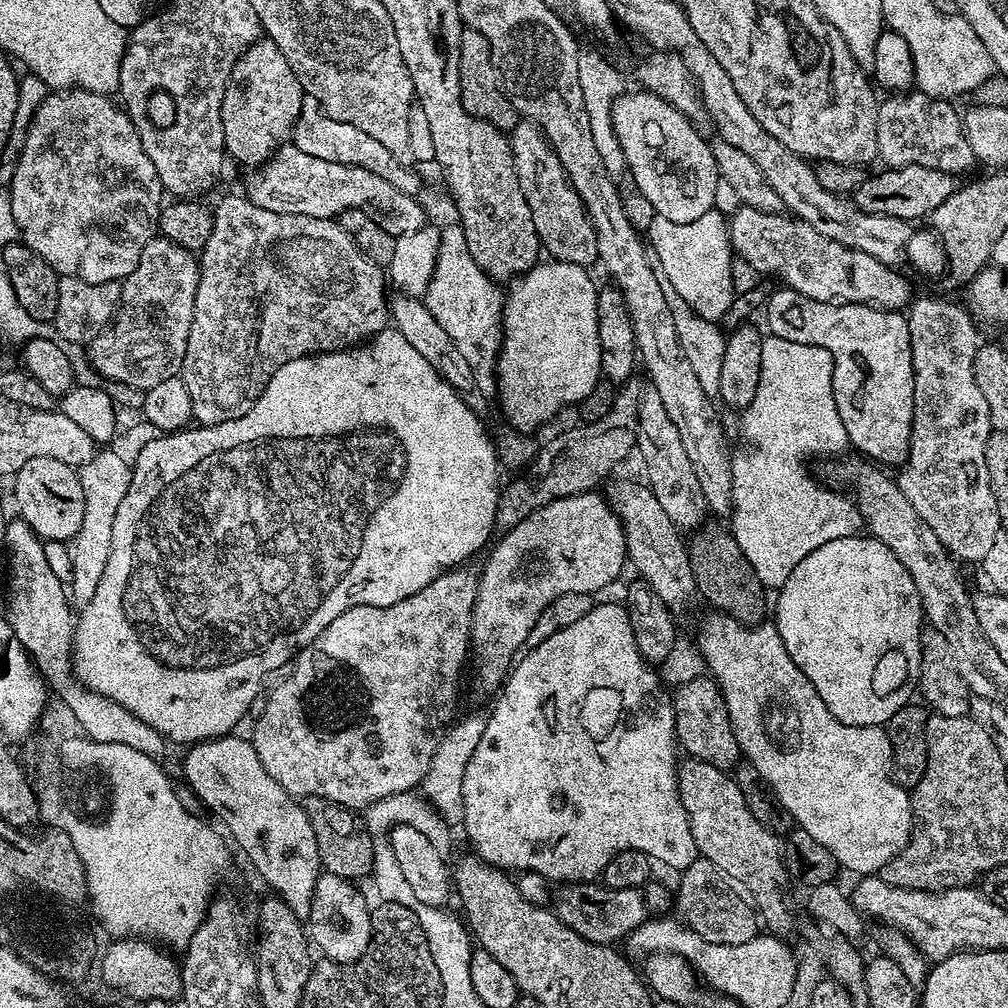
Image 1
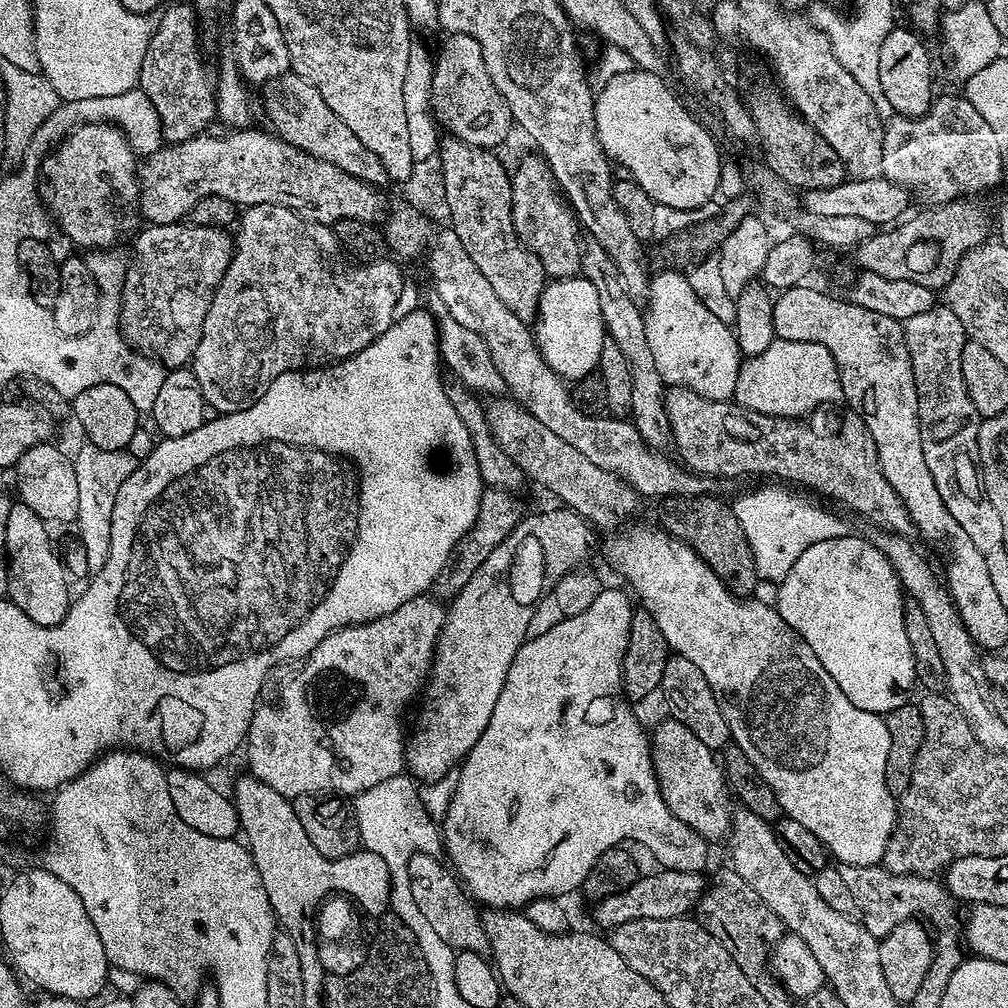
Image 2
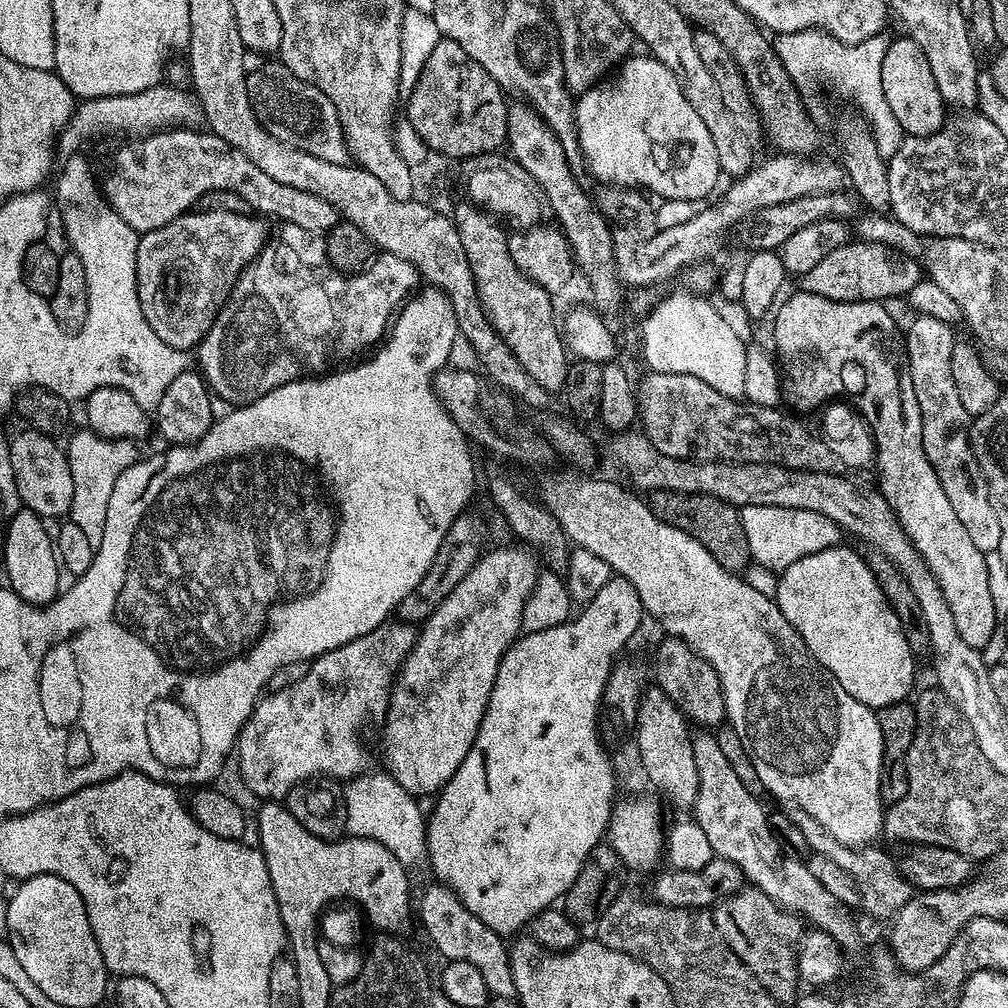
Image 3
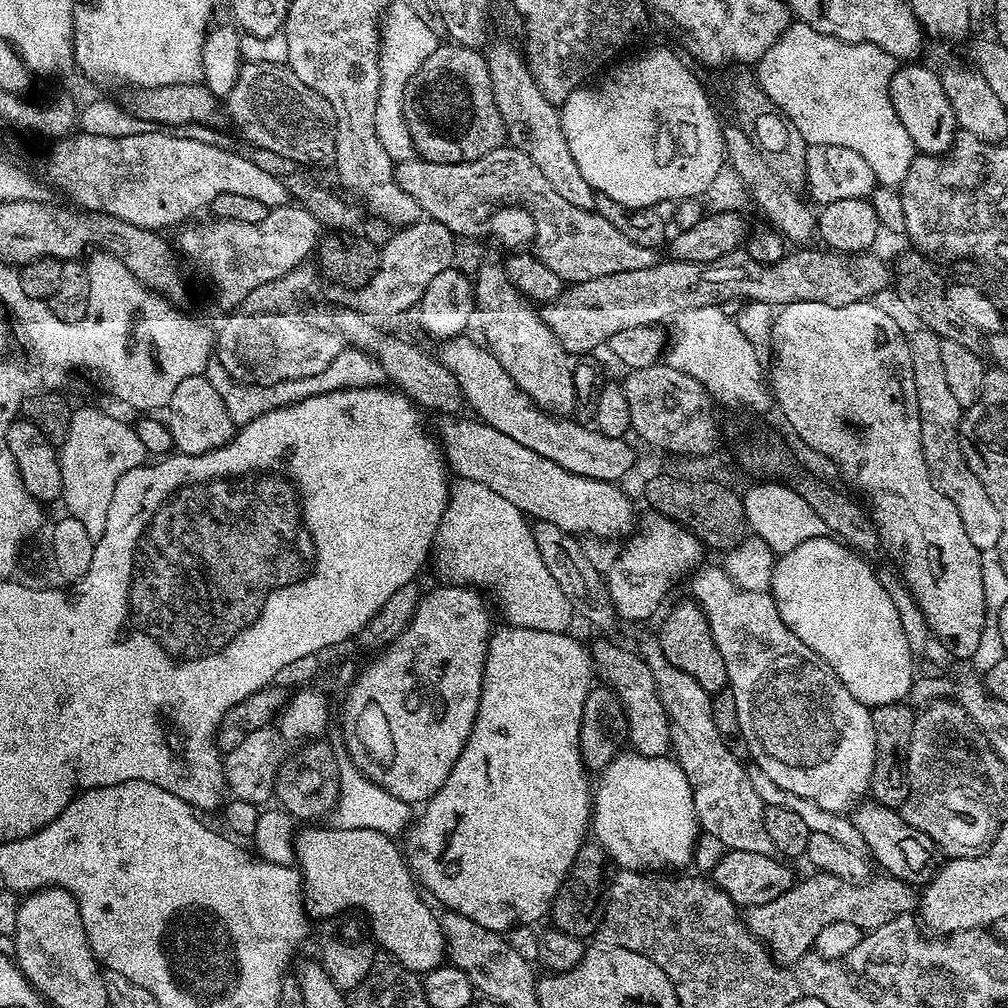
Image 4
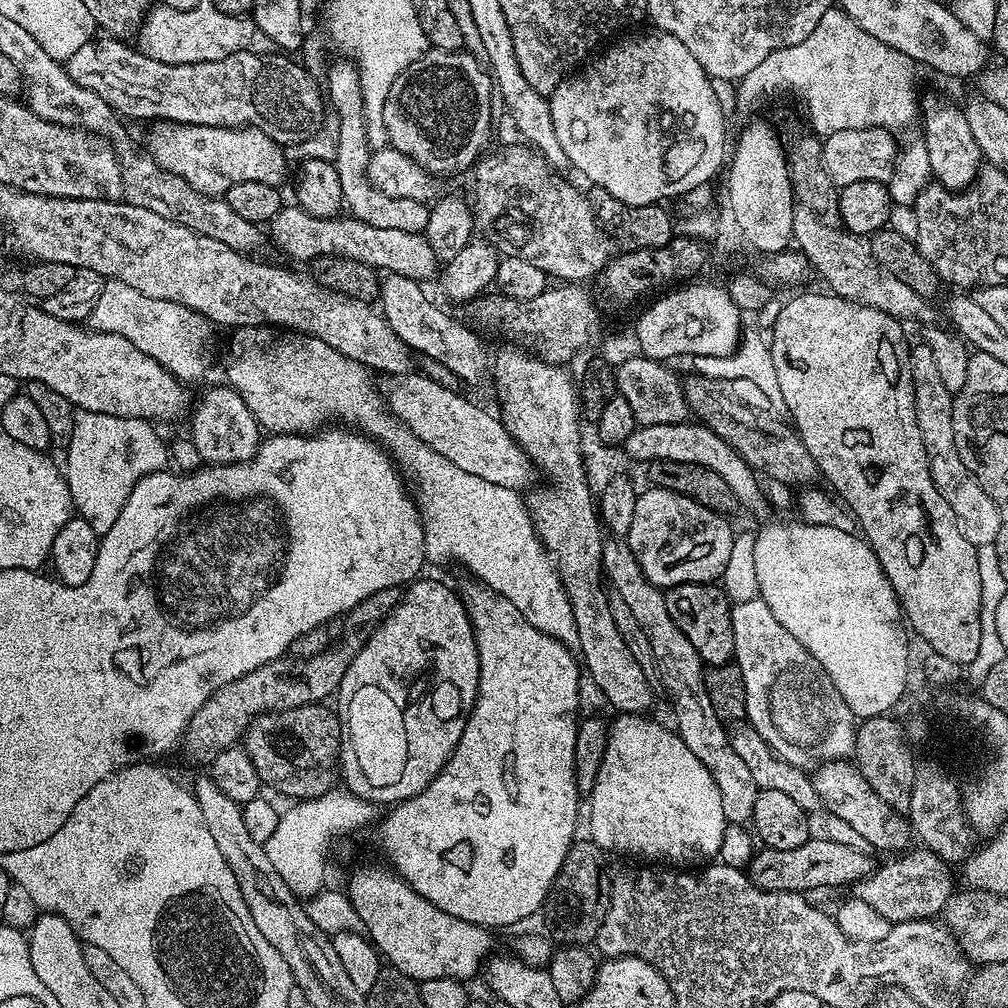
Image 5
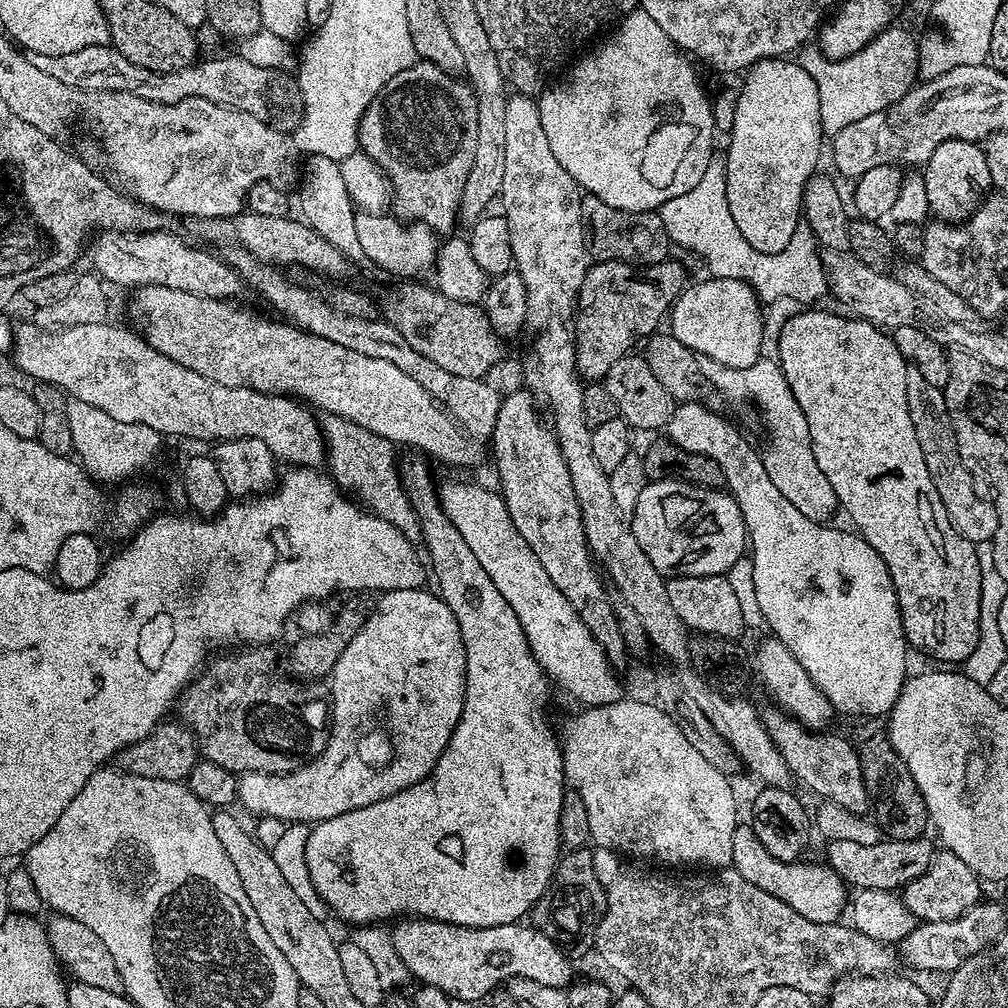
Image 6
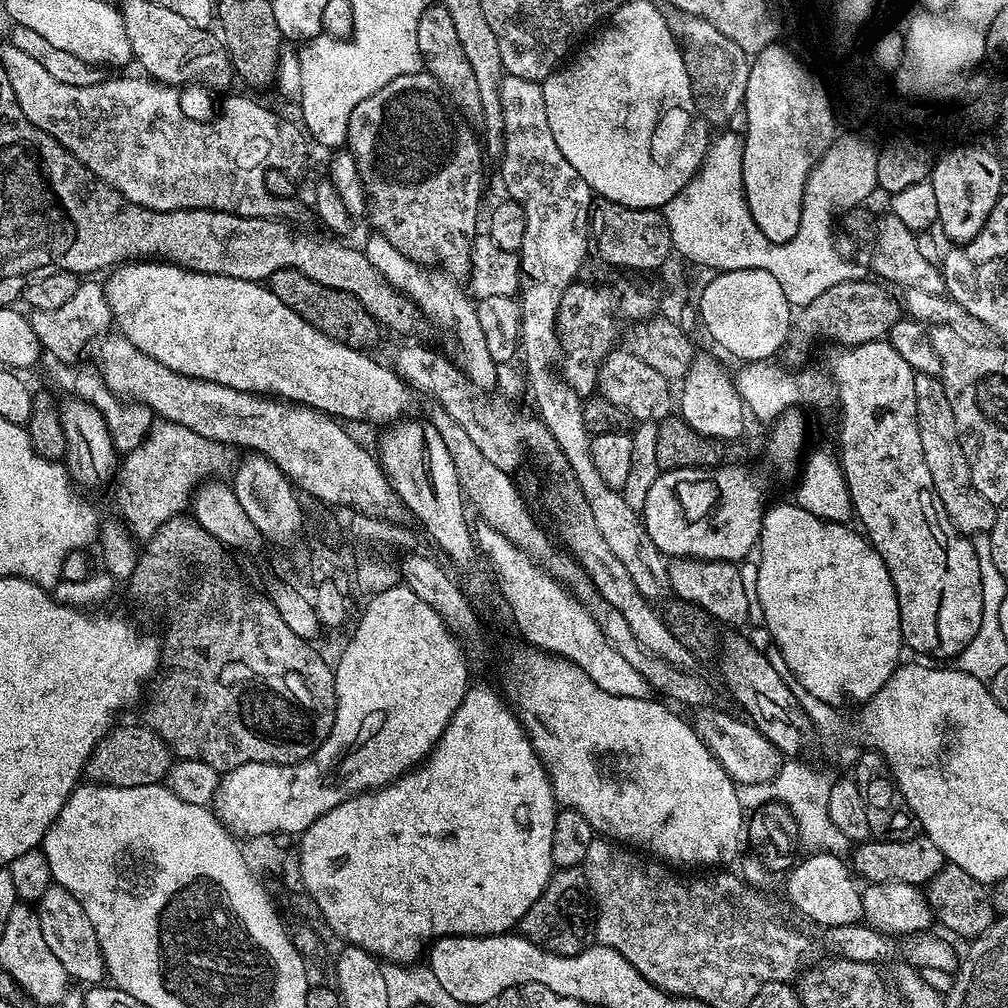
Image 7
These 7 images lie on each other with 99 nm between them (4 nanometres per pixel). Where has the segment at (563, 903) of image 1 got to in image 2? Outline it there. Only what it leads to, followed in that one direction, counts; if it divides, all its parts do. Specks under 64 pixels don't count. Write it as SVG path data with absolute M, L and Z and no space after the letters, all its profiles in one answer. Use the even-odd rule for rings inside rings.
M673 868L641 875L626 890L605 900L595 901L597 929L611 930L617 924L642 918L678 918L687 916L699 905L706 887L704 872L679 872Z

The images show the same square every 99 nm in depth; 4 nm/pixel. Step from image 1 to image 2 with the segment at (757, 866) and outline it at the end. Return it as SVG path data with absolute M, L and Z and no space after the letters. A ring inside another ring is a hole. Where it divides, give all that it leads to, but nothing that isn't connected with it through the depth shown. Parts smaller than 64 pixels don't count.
M669 718L656 729L651 729L652 765L658 778L658 786L670 814L678 822L686 822L704 840L723 841L729 835L732 813L728 808L730 792L717 753L701 742L681 720Z

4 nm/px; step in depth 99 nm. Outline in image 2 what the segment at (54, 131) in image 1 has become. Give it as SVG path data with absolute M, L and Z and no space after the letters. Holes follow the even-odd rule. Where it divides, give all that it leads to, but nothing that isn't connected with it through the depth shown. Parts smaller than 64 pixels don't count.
M81 124L72 130L56 154L44 160L44 196L66 239L73 240L80 248L108 250L119 245L116 243L123 232L137 227L138 156L113 124Z

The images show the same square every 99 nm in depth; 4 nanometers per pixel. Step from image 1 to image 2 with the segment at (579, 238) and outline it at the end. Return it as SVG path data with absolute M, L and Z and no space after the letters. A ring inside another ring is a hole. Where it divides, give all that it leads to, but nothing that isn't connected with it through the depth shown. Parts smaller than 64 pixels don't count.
M539 155L524 156L511 169L512 177L512 221L521 242L536 255L538 262L542 262L545 277L552 280L564 280L567 276L575 276L580 272L580 253L582 243L576 237L577 221L574 213L563 195L558 191L558 185L553 179L552 171Z

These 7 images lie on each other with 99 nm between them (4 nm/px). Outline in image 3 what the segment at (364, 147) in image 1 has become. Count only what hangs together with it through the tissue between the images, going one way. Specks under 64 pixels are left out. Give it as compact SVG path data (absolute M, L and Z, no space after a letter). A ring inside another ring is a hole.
M264 64L261 68L251 69L248 72L248 97L252 103L254 114L258 122L278 142L289 144L291 148L302 150L306 154L314 154L314 158L322 158L322 162L331 164L347 164L350 160L348 143L342 130L342 122L338 118L338 110L334 110L334 102L322 94L313 84L307 84L302 78L298 78L283 64Z

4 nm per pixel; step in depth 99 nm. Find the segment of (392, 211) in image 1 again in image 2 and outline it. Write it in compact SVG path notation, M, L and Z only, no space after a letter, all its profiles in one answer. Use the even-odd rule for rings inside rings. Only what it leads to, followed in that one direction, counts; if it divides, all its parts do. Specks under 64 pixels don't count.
M232 130L223 140L220 136L197 134L188 140L177 140L156 151L147 153L138 168L140 198L138 212L148 224L174 224L183 221L199 199L206 195L220 195L237 206L277 204L294 210L300 216L319 224L334 226L340 220L375 221L380 212L380 196L375 187L364 180L346 174L330 162L316 160L300 152L275 134L253 130Z

